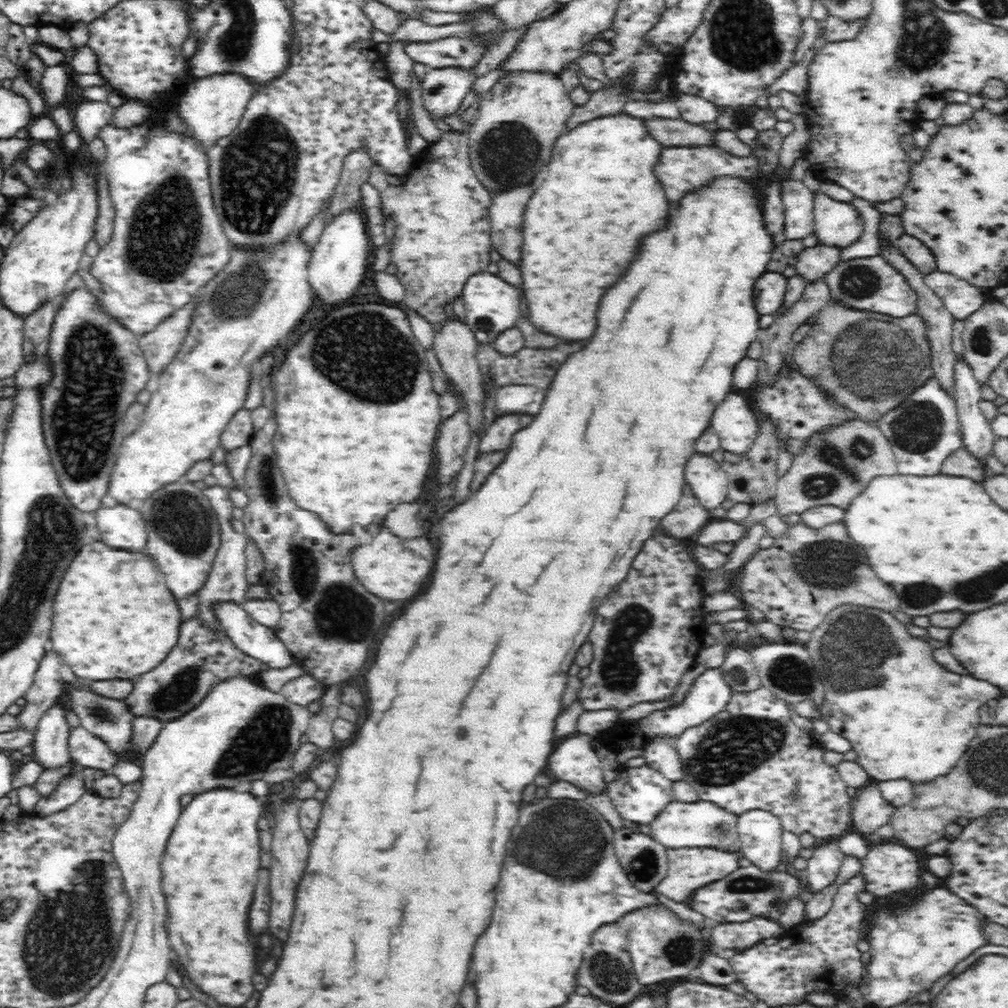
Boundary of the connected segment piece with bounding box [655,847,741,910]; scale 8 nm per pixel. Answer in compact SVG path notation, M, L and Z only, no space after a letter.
M667 848L669 870L666 878L660 881L655 888L656 892L674 902L682 902L691 908L693 894L702 887L708 886L717 880L725 879L728 874L734 874L740 864L740 853L728 852L718 848Z

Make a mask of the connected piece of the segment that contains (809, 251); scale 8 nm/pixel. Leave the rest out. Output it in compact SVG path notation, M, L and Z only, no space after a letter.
M817 244L811 248L806 247L797 257L794 263L796 274L806 279L808 283L814 283L824 280L825 274L841 261L841 250Z

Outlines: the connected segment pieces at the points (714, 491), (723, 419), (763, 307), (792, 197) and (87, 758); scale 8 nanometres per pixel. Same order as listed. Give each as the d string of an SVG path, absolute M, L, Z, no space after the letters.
M694 453L685 466L685 479L707 511L720 508L728 496L726 472L710 455Z
M730 393L724 402L716 407L711 420L711 427L720 437L721 447L724 451L740 455L750 450L750 447L754 444L758 436L759 413L753 407L750 400L746 400L746 398L740 396L740 394Z
M765 272L758 278L755 305L760 314L777 314L787 289L787 278L782 273Z
M802 156L796 159L790 175L782 178L780 198L785 208L785 235L788 240L800 240L814 232L814 193L802 180L809 170L809 160Z
M81 727L70 730L68 752L72 762L107 773L120 760L104 741Z

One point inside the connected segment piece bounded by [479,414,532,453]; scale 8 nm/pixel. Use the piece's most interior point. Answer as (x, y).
(497, 437)

